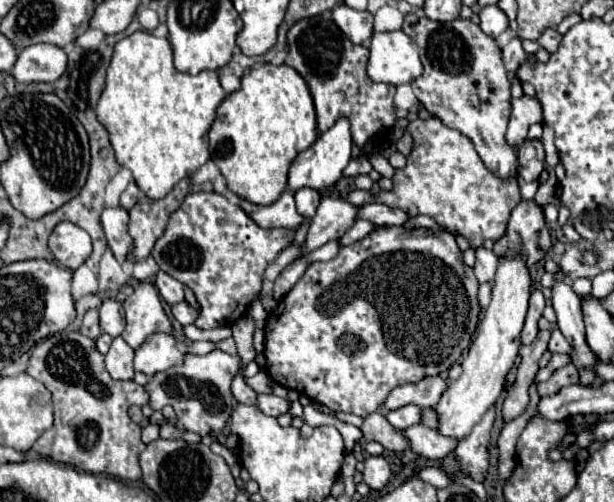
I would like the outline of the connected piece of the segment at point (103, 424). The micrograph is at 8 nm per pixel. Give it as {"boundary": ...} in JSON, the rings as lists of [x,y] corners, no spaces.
{"boundary":[[[59,331],[51,337],[45,337],[45,341],[37,343],[33,347],[27,373],[41,381],[51,393],[53,393],[53,409],[55,409],[55,423],[49,431],[45,431],[33,445],[33,449],[45,457],[51,457],[55,461],[75,465],[87,473],[105,473],[111,477],[119,477],[125,481],[137,481],[141,479],[141,467],[139,467],[139,455],[145,449],[145,443],[141,441],[141,427],[131,421],[129,407],[131,405],[147,405],[149,393],[143,385],[137,385],[135,381],[115,381],[107,373],[103,365],[103,355],[97,351],[95,341],[85,337],[79,331]]]}

